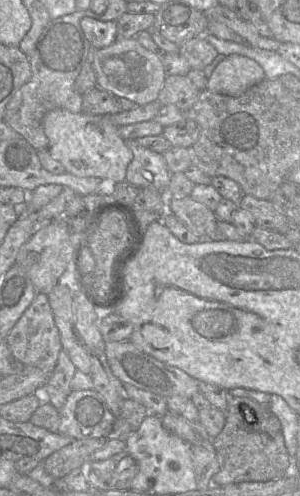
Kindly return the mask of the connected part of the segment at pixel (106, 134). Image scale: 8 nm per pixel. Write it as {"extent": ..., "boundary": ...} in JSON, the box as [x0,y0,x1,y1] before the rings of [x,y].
{"extent":[43,109,133,184],"boundary":[[[63,109],[52,110],[44,116],[43,129],[48,138],[48,151],[55,160],[64,166],[66,172],[77,177],[100,178],[114,184],[125,181],[126,170],[133,159],[133,154],[125,140],[120,137],[119,127],[115,126],[108,117],[88,115],[84,112],[71,113]]]}

